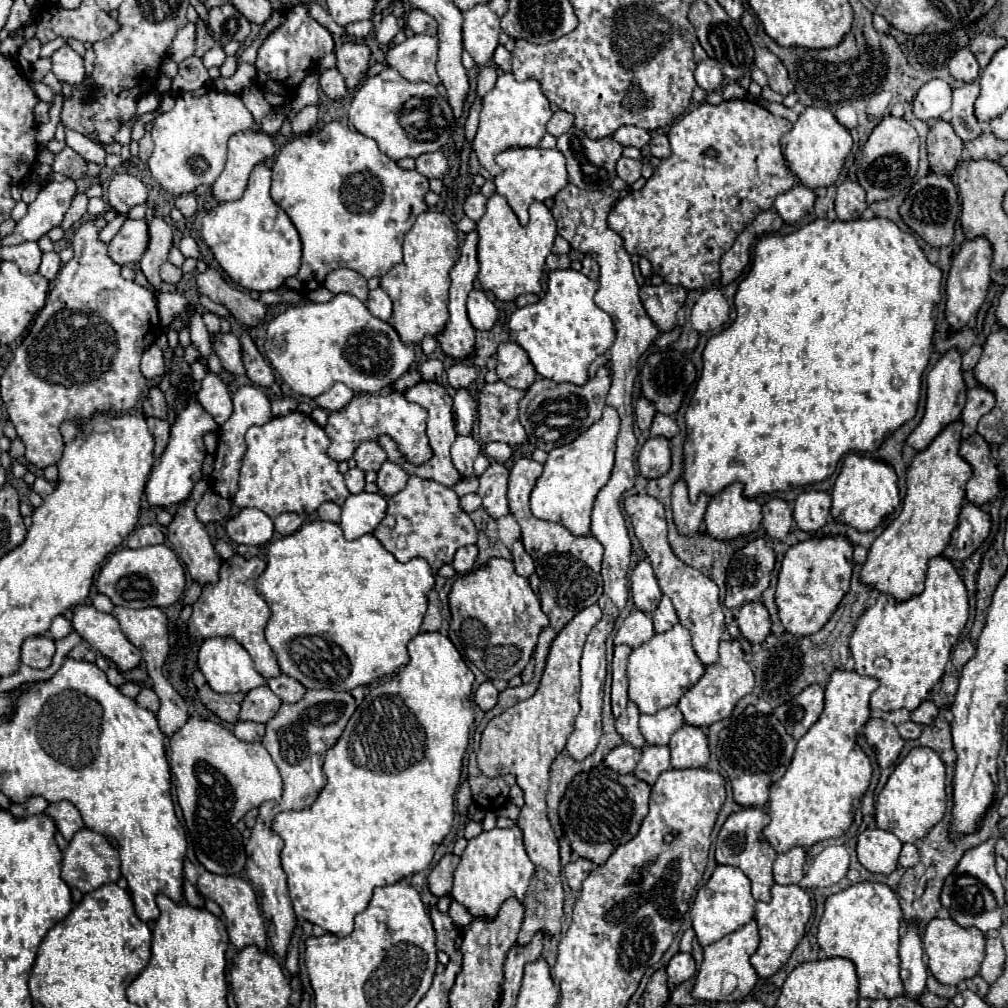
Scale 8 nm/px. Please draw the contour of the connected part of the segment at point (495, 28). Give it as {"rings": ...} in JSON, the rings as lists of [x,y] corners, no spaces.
{"rings":[[[478,4],[464,12],[464,50],[468,50],[478,66],[492,60],[494,48],[498,46],[500,18],[486,6]]]}

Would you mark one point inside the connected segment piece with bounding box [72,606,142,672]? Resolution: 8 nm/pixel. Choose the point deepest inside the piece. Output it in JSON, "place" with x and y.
{"place":[102,631]}

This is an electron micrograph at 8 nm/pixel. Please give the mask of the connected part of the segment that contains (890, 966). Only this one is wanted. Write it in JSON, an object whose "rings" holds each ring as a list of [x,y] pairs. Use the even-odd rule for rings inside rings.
{"rings":[[[858,882],[826,898],[824,916],[818,926],[818,944],[826,956],[842,956],[856,964],[862,998],[898,998],[904,996],[900,980],[900,928],[902,908],[898,894],[880,882]]]}

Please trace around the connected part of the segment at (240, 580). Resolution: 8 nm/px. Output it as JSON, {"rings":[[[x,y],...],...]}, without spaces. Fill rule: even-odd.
{"rings":[[[234,554],[230,560],[224,560],[220,566],[218,582],[206,584],[202,588],[202,594],[196,600],[194,612],[188,620],[188,630],[192,636],[204,638],[204,640],[214,636],[234,638],[252,656],[256,670],[268,680],[268,678],[280,676],[280,668],[278,668],[274,652],[270,650],[264,638],[264,626],[270,618],[270,608],[256,592],[256,580],[264,572],[264,568],[266,568],[266,562],[260,560],[258,556],[246,560],[240,554]]]}

